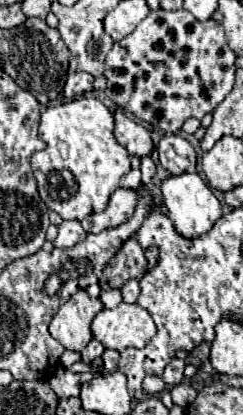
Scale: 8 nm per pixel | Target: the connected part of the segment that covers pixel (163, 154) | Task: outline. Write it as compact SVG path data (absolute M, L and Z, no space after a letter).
M167 134L157 144L159 162L169 174L183 174L195 170L195 150L179 134Z

